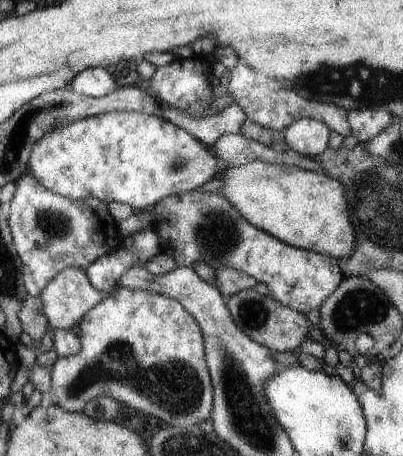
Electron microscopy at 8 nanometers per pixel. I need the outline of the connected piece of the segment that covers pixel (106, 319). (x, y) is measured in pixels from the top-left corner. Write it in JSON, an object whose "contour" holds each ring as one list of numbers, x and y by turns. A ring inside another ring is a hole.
{"contour":[[120,287,117,292,114,294,110,294,109,292,107,297,85,312,78,322,78,325,80,328,78,336,80,340,80,349,72,355,58,356,50,369,52,378,50,394,53,396,55,405,59,405,69,412,79,412,83,410,83,407,92,398,99,395,105,395,115,399,118,403,131,406,131,408,135,408,135,410,139,410,139,412,143,412,143,414,151,414,151,416,159,418,159,422,163,420,163,422,161,422,162,425,169,425,177,428,187,428,187,426,199,424,199,422,203,422,203,420,207,420,207,418,211,416,214,394,208,366,205,360,203,335,197,321,185,310,185,308,183,308,183,305,178,300,145,289]]}

